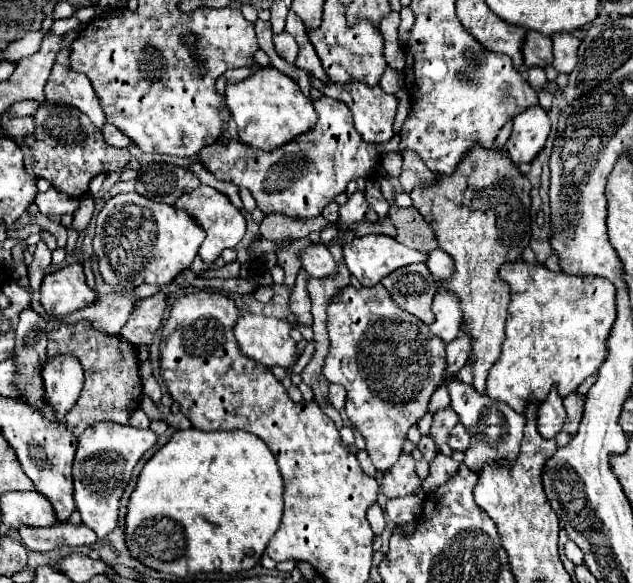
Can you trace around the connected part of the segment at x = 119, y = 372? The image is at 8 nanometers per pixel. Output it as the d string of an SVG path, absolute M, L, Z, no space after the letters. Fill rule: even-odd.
M18 277L16 283L24 291L28 291L28 295L32 297L32 309L38 311L48 323L48 349L46 349L46 359L42 361L42 367L46 367L46 363L58 355L72 355L84 367L84 377L86 377L84 389L80 393L76 407L72 407L72 411L66 415L64 425L76 437L80 437L86 427L90 427L92 423L98 423L98 421L112 421L112 423L120 423L120 425L128 423L130 415L140 407L140 401L142 401L142 381L140 381L140 373L138 373L138 369L140 369L138 347L128 343L120 335L108 335L104 331L94 329L94 325L90 321L64 323L64 321L48 315L40 303L38 289L30 287L28 277Z

